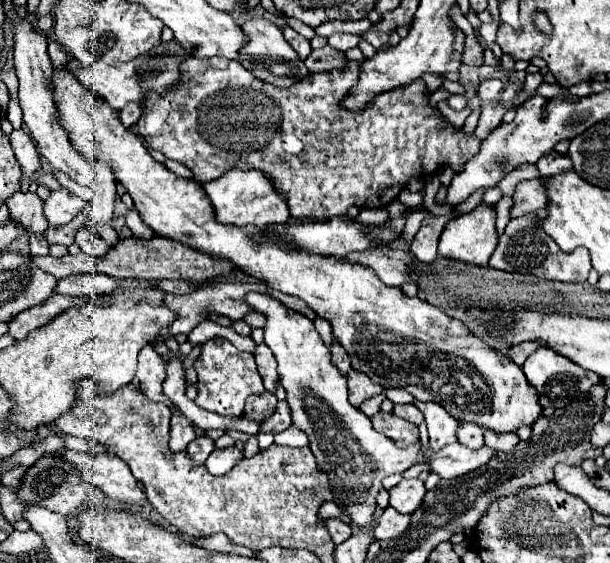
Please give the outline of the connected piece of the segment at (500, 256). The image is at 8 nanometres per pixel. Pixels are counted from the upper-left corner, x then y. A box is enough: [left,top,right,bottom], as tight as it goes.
[489,214,591,282]

